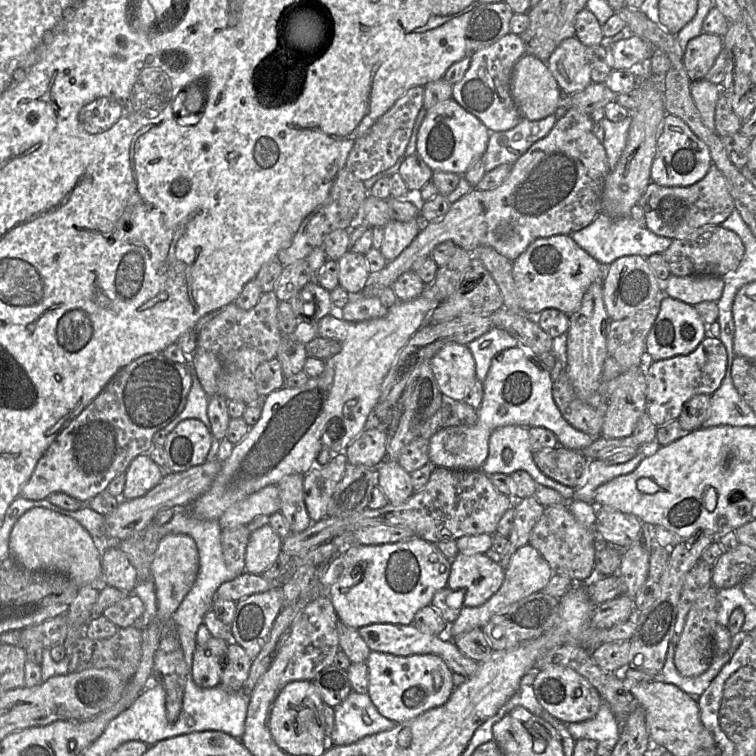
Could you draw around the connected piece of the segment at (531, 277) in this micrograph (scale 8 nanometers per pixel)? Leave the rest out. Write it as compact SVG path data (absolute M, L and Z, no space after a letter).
M555 235L536 239L525 252L512 262L512 269L519 302L522 309L531 317L538 316L548 308L560 310L567 315L572 314L580 307L589 286L595 281L601 281L606 271L606 268L579 247L570 235Z

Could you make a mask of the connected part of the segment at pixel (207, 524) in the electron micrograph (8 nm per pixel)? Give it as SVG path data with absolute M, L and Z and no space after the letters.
M189 506L170 508L174 508L174 513L167 523L159 526L161 529L161 537L168 534L188 535L195 541L199 554L199 567L196 579L181 601L179 607L172 615L172 621L176 629L176 636L183 647L188 673L191 674L193 657L196 651L197 629L202 624L205 614L212 608L213 596L219 586L224 582L233 580L237 575L227 568L224 561L220 541L221 528L218 520L200 519L192 513Z

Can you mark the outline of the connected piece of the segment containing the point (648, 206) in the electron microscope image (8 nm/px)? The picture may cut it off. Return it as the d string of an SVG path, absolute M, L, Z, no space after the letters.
M712 163L706 175L689 186L660 186L650 182L638 201L645 215L645 226L654 234L671 239L684 238L703 226L718 226L735 209L720 170Z

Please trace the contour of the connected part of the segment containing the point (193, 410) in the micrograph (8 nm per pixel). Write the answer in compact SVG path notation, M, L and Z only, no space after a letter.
M190 363L190 373L192 383L187 395L185 407L174 420L164 427L166 432L171 432L178 423L187 418L195 418L202 421L211 432L211 424L207 415L207 407L210 397L201 386L192 363Z

